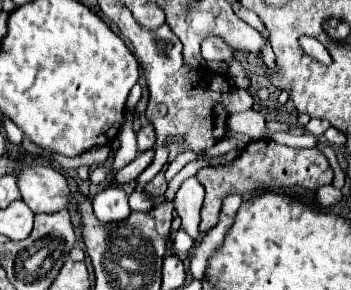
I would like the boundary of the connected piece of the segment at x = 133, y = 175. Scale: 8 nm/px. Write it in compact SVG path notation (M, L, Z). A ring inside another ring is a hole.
M149 149L149 151L143 151L143 153L139 153L129 165L125 165L123 169L119 169L119 171L115 171L115 181L119 183L119 185L125 185L125 183L131 183L131 181L135 181L137 179L137 175L151 163L151 159L153 159L153 155L155 155L155 151L153 149Z

